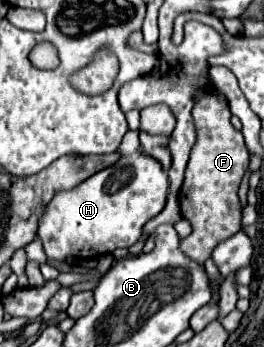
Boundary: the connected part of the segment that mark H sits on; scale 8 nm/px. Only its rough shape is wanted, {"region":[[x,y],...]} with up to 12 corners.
{"region":[[140,155],[56,193],[40,217],[48,259],[132,247],[168,195]]}

